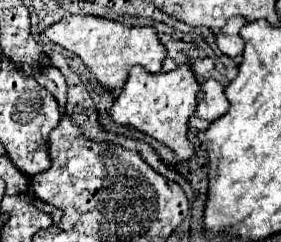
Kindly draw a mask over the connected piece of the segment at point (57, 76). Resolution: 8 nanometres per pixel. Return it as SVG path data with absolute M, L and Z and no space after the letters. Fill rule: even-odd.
M45 66L41 72L35 72L33 78L37 78L37 82L41 82L55 96L55 100L61 108L65 106L65 102L67 102L67 82L57 68Z

